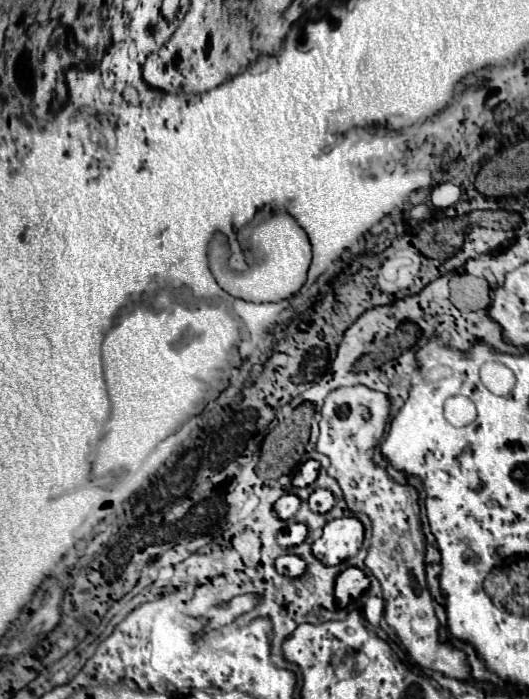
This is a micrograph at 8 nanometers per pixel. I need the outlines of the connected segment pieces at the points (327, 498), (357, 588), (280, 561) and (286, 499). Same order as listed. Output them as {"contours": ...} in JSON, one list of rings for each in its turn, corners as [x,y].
{"contours":[[[[315,489],[313,493],[311,493],[311,497],[309,497],[309,507],[313,509],[313,511],[317,511],[317,513],[321,513],[321,515],[325,515],[325,513],[329,513],[331,511],[331,507],[333,507],[333,495],[331,495],[331,491],[327,491],[327,489]]],[[[349,567],[345,571],[341,571],[341,575],[335,581],[335,601],[339,605],[339,609],[345,609],[353,599],[359,599],[369,587],[369,577],[357,569],[357,567]]],[[[283,555],[275,560],[278,572],[294,579],[302,576],[306,571],[306,563],[296,555]]],[[[292,494],[283,495],[273,506],[273,509],[279,518],[287,520],[292,516]]]]}

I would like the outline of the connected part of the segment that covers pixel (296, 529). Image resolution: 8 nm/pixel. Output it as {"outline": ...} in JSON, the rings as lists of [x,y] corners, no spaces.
{"outline":[[[302,523],[284,527],[277,536],[277,542],[281,547],[294,547],[301,544],[307,537],[308,529]]]}

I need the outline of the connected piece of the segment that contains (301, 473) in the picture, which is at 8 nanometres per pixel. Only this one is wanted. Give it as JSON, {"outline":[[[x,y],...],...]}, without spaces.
{"outline":[[[310,459],[303,463],[297,471],[297,474],[293,476],[292,484],[295,487],[307,487],[314,483],[317,479],[320,469],[318,461]]]}

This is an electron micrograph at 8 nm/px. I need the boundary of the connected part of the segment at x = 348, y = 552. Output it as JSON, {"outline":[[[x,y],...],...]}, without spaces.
{"outline":[[[355,517],[333,519],[323,527],[323,537],[313,543],[313,555],[323,565],[339,565],[359,551],[363,531],[363,523]]]}

